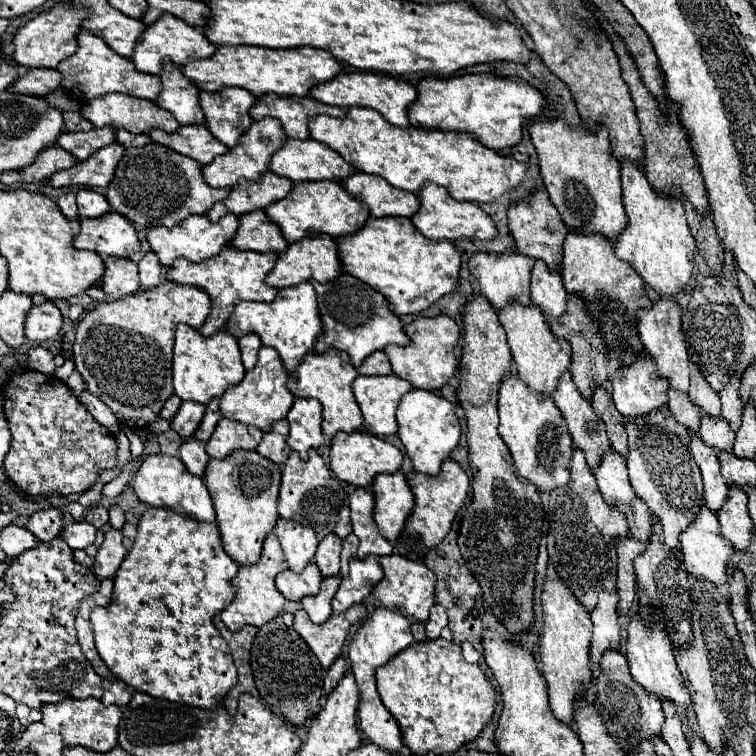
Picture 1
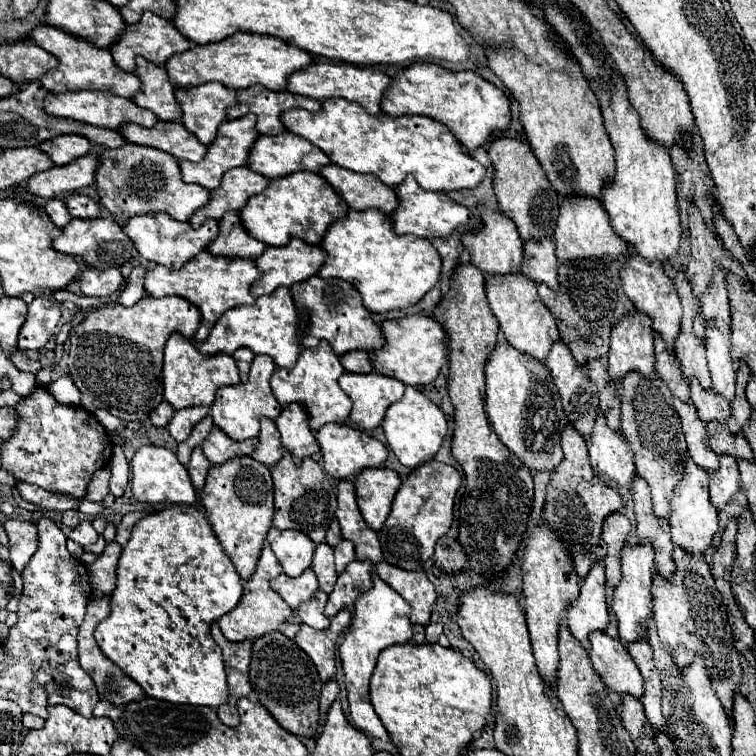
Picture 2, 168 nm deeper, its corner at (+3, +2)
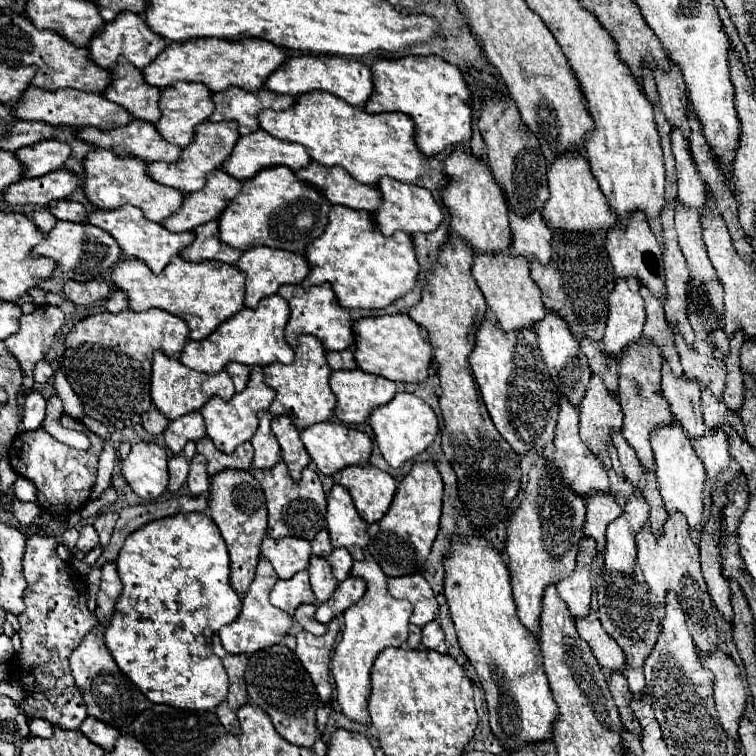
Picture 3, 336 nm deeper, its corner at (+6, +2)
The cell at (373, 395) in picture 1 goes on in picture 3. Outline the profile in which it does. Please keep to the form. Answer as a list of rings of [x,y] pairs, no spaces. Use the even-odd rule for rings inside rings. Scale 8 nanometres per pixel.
[[[361,369],[333,371],[329,385],[337,395],[335,415],[347,425],[367,423],[371,411],[387,405],[397,393],[393,381]]]

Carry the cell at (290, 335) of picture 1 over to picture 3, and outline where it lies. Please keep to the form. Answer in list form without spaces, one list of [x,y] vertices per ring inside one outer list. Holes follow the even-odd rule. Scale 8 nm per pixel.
[[[269,295],[259,301],[255,309],[241,309],[233,317],[229,317],[225,323],[221,323],[207,339],[203,341],[187,341],[181,351],[181,361],[185,361],[187,367],[203,373],[217,373],[227,363],[237,361],[245,363],[249,367],[253,365],[271,365],[271,363],[291,363],[295,353],[285,341],[285,325],[289,319],[289,305],[281,295]]]

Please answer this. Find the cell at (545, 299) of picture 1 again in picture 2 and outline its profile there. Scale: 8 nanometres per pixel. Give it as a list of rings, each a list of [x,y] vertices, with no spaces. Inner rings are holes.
[[[550,237],[540,241],[524,243],[524,259],[520,265],[520,273],[536,283],[546,283],[550,289],[558,289],[558,259],[554,253],[554,243]]]

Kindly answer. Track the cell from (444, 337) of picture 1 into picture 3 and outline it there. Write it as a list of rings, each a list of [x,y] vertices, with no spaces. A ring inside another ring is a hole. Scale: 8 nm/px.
[[[409,315],[365,317],[355,321],[353,329],[357,339],[355,361],[359,369],[401,383],[423,383],[427,379],[429,365],[433,359],[433,347],[429,343],[425,327],[417,325]]]

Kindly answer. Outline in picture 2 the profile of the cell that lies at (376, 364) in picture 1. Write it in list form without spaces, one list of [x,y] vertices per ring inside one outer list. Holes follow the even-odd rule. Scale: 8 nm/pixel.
[[[348,351],[340,355],[340,363],[350,373],[372,373],[372,365],[366,351]]]

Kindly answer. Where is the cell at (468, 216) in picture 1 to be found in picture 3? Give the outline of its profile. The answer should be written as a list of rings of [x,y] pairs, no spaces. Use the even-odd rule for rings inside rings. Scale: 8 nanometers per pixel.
[[[381,177],[377,187],[383,195],[383,203],[381,203],[381,209],[377,209],[377,213],[373,217],[375,217],[375,223],[377,223],[379,231],[387,237],[393,235],[395,231],[405,231],[405,233],[411,233],[411,235],[419,233],[419,231],[421,233],[431,233],[445,219],[443,209],[433,199],[431,191],[427,191],[425,187],[407,185],[407,183],[401,183],[401,181],[393,179],[393,177]]]

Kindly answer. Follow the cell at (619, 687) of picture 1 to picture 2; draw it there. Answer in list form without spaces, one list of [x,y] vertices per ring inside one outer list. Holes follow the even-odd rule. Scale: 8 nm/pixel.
[[[592,633],[590,637],[590,659],[596,673],[602,677],[606,687],[616,693],[630,693],[636,699],[642,695],[642,675],[628,655],[628,649],[604,633]]]

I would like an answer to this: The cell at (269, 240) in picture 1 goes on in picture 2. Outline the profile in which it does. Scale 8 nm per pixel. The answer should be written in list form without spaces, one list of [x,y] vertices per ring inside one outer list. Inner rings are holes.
[[[226,213],[220,221],[218,221],[218,235],[214,241],[208,243],[206,251],[214,251],[214,255],[222,255],[222,257],[242,257],[242,259],[256,259],[262,255],[262,251],[266,249],[264,243],[256,241],[254,237],[250,237],[242,223],[238,213]]]

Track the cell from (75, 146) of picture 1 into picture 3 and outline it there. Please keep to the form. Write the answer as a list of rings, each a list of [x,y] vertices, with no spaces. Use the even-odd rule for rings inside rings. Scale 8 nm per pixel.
[[[49,139],[23,147],[15,155],[25,165],[25,177],[41,177],[55,169],[61,169],[71,155],[71,147],[57,139]]]

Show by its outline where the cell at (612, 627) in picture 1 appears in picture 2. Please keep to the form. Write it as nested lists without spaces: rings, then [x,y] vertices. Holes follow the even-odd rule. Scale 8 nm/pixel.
[[[598,561],[584,577],[580,595],[572,605],[568,605],[566,621],[572,635],[590,649],[588,635],[592,631],[604,631],[608,625],[608,607],[606,607],[606,593],[604,593],[604,563]]]

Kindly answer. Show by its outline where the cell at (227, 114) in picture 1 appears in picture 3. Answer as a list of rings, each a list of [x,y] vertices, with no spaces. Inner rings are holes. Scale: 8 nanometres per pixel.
[[[177,83],[177,85],[169,85],[161,91],[159,109],[163,113],[161,119],[155,123],[159,133],[165,137],[165,141],[179,145],[179,147],[187,147],[195,141],[197,125],[205,123],[209,119],[209,115],[213,113],[215,103],[211,99],[211,91],[207,89],[207,85],[203,85],[203,83]]]

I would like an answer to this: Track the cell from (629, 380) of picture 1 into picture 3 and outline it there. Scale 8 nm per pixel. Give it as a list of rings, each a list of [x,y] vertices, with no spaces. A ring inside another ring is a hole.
[[[617,279],[613,295],[609,297],[609,317],[607,317],[607,327],[605,327],[605,351],[613,357],[619,359],[619,355],[633,343],[641,339],[641,331],[645,325],[645,303],[643,297],[639,295],[639,281],[637,279]]]

